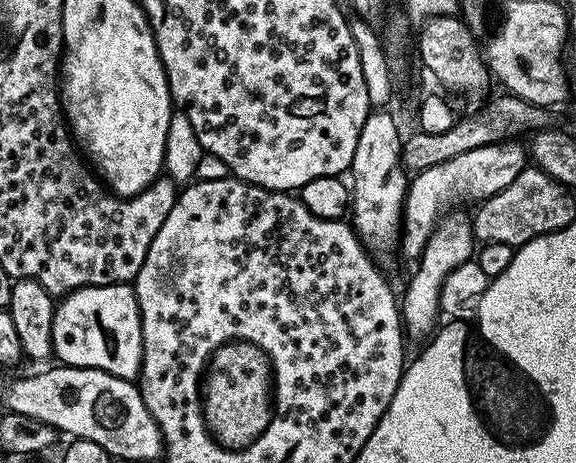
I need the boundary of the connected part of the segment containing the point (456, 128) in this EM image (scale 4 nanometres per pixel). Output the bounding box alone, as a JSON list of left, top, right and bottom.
[401,94,552,173]

